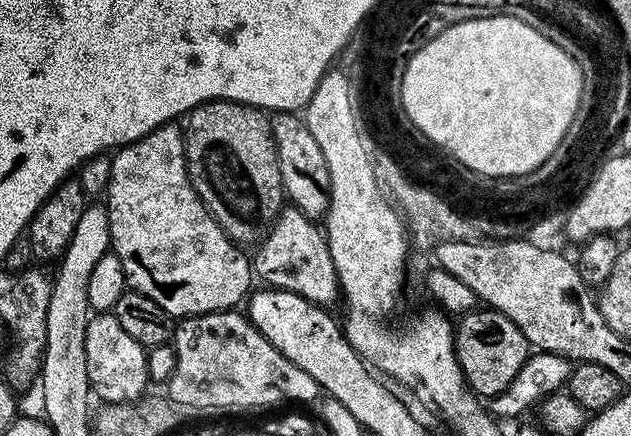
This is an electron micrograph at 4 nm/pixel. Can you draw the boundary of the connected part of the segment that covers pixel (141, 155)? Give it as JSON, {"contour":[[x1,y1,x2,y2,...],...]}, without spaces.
{"contour":[[176,124,162,125,146,136,129,141,127,146,119,147,111,155,110,184,106,191,111,253,122,260,125,283,142,292,142,296,150,296,158,308,176,320,239,307,239,302,241,305,249,297,254,283,254,266,250,258,216,223,192,186,184,151,184,130,178,127]]}

